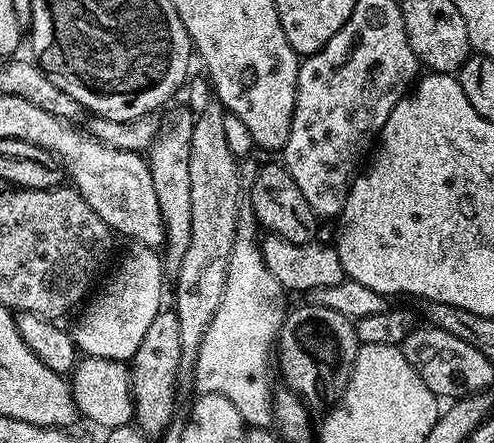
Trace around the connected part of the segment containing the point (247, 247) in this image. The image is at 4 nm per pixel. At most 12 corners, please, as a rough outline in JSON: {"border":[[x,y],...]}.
{"border":[[239,210],[223,297],[192,372],[250,427],[271,422],[288,314],[254,212]]}

